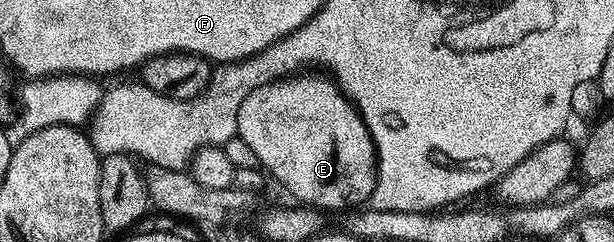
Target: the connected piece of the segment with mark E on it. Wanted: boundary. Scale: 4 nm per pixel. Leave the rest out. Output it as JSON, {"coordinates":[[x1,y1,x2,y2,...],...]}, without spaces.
{"coordinates":[[303,71,298,75,288,75,281,81,270,81,261,87,257,87,257,91,249,91,249,95,245,95,245,99,241,103,241,107,237,111,237,127,239,128,238,136,245,143,249,143,253,155,257,155,260,166,273,178,279,185,283,185,283,189,287,193,292,193,296,202,302,203,307,207,314,207,320,211,328,211,327,209,339,209,338,211,346,211,370,202,371,193,375,190,375,174,377,172,377,158,375,156,375,144,369,135,367,125,363,122,363,116,360,115,358,109,351,104,349,98,343,94,343,90,339,88,334,80,326,81,323,77,318,77,318,72]]}

